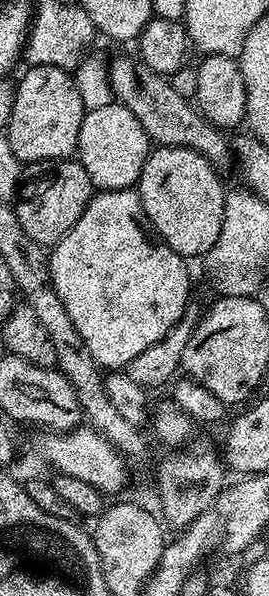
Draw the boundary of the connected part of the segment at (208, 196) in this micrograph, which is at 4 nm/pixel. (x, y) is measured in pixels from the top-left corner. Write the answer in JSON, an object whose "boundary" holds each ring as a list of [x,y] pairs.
{"boundary":[[[160,145],[151,148],[144,167],[140,171],[136,192],[144,207],[144,215],[150,220],[150,225],[155,234],[161,237],[162,242],[172,251],[180,254],[183,259],[201,258],[213,247],[220,236],[228,189],[227,186],[222,186],[218,173],[219,170],[211,165],[208,159],[204,159],[204,155],[188,147],[176,147],[175,145]]]}

